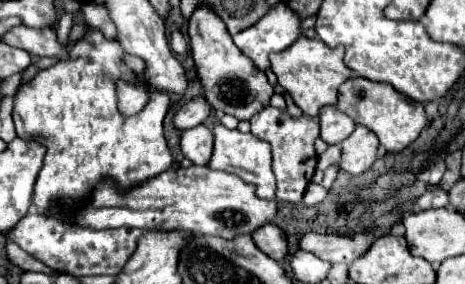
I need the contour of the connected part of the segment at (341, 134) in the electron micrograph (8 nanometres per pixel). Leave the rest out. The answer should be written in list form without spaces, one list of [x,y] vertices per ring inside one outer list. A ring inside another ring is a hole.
[[[323,106],[321,108],[321,140],[327,144],[343,142],[353,130],[355,122],[343,114],[337,106]]]

